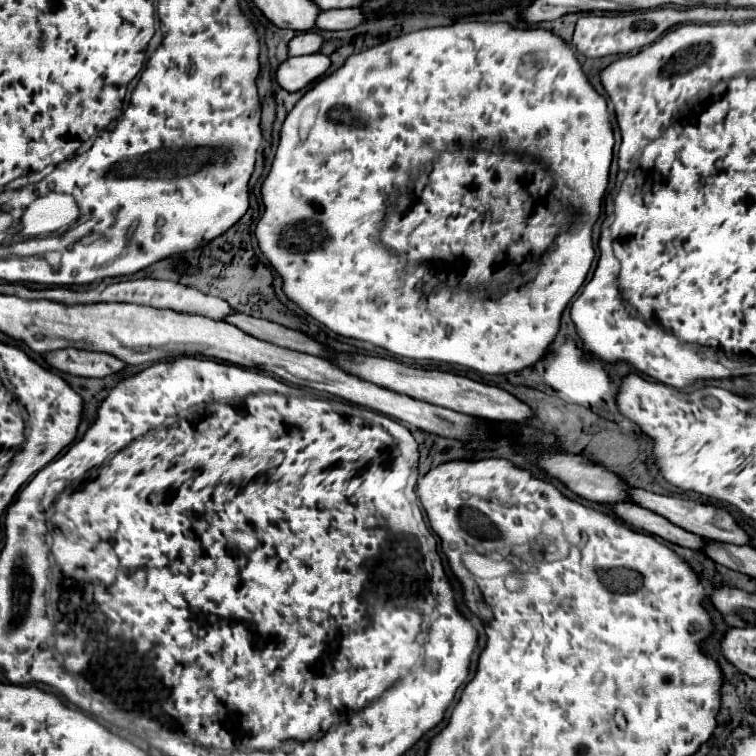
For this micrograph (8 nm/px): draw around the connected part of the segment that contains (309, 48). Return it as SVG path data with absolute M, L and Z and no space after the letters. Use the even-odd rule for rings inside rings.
M304 32L300 36L296 36L292 42L290 42L290 54L292 56L302 56L302 54L314 54L322 48L324 44L324 38L316 32Z

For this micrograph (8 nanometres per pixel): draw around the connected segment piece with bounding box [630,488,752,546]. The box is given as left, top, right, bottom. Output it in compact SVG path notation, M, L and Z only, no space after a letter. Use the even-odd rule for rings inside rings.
M634 488L630 490L632 494L632 500L642 506L642 508L648 508L656 514L662 514L664 518L668 518L670 522L686 528L686 530L692 530L694 534L700 534L708 540L716 540L716 542L728 542L728 544L736 544L736 546L752 546L752 538L750 534L738 526L736 518L724 510L724 508L718 508L718 506L712 506L712 504L702 504L702 502L696 502L696 500L684 500L684 498L674 498L674 496L660 496L660 494L654 494L654 492L646 492L646 490L640 490L640 488Z

